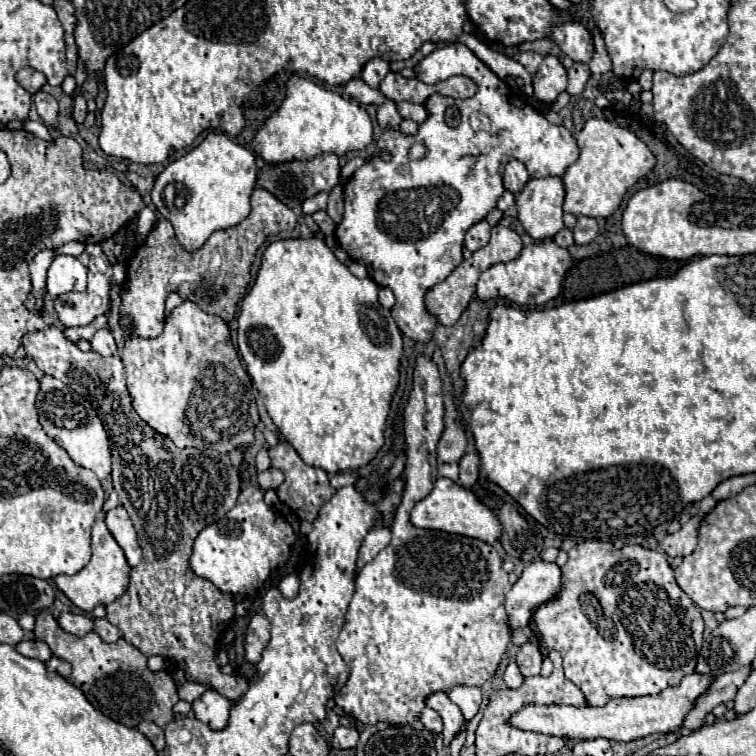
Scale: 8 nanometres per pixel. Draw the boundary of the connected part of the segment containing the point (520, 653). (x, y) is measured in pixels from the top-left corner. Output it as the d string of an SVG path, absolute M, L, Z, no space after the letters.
M533 642L523 644L517 650L517 656L515 656L515 662L517 662L517 666L519 666L523 676L537 676L539 670L541 670L541 660L543 660L541 650Z

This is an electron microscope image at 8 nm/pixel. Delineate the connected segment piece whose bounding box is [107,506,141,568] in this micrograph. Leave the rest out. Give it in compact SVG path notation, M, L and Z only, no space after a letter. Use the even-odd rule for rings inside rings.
M117 506L115 510L107 512L107 528L113 534L113 538L117 540L117 544L123 548L129 566L135 568L141 560L141 548L137 544L133 522L123 506Z

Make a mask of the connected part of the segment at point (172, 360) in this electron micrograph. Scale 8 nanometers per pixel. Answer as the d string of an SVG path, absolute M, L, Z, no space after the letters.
M183 302L157 338L127 336L121 360L135 412L179 448L195 446L225 454L255 442L259 410L251 378L231 344L229 326L219 316L201 312L193 302Z

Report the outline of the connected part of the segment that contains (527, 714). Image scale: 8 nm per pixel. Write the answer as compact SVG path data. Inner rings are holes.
M699 672L685 676L679 686L667 688L655 696L639 696L639 698L615 698L609 700L605 706L567 706L567 704L525 704L515 712L507 722L513 728L539 732L545 736L559 736L569 740L595 740L595 738L609 738L619 742L631 742L637 738L657 736L675 732L681 728L681 722L693 702L709 688L711 680Z

